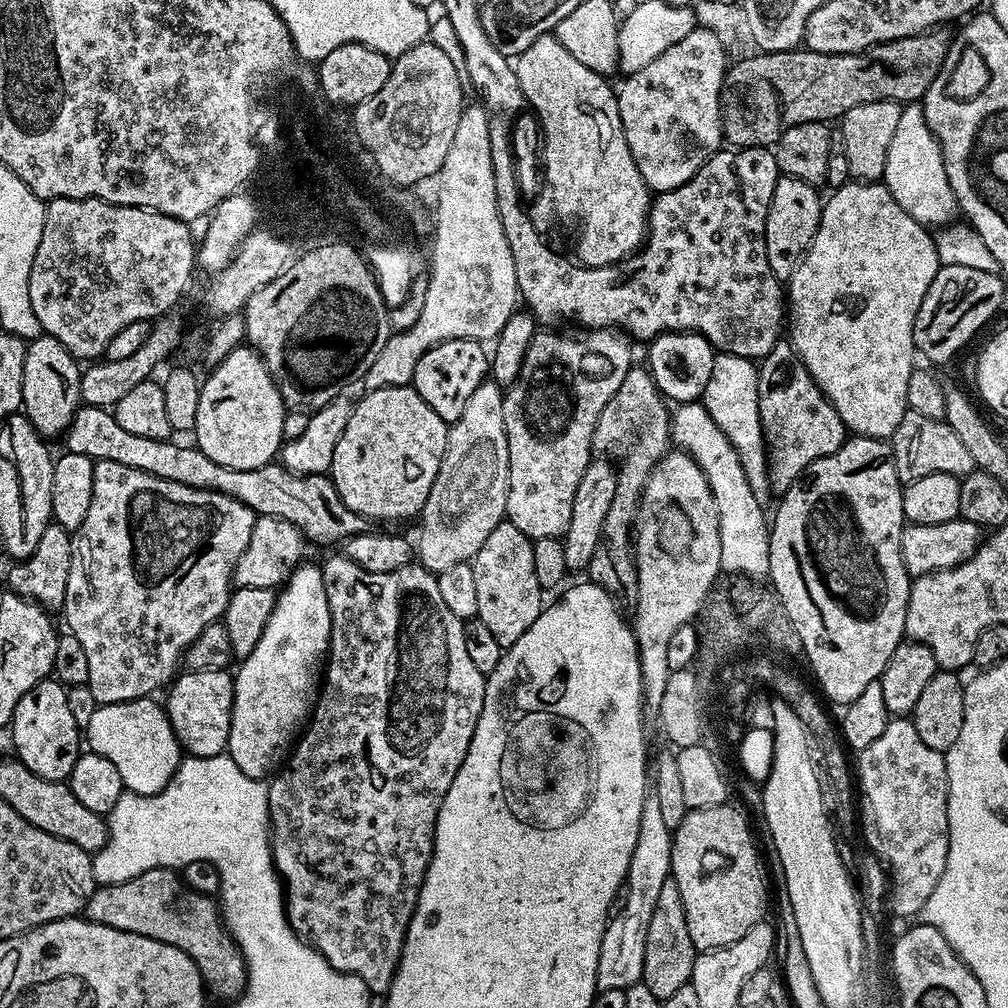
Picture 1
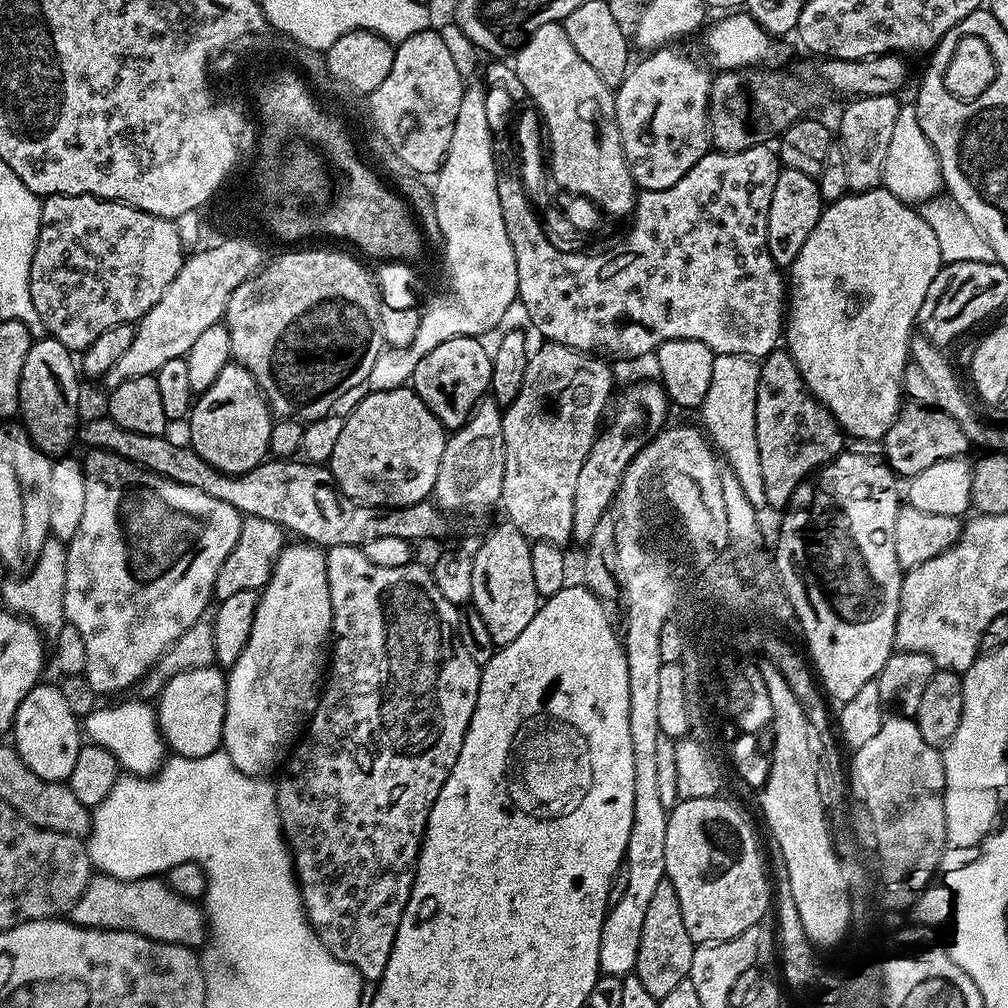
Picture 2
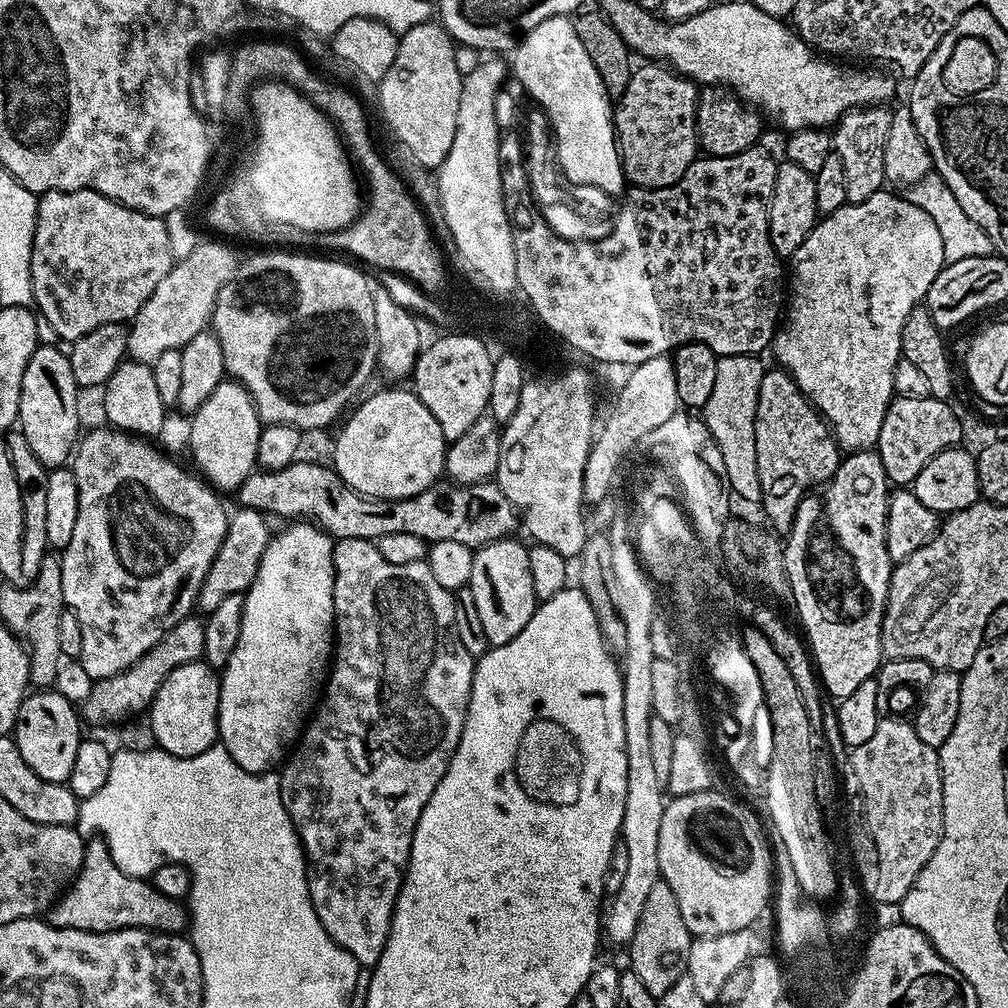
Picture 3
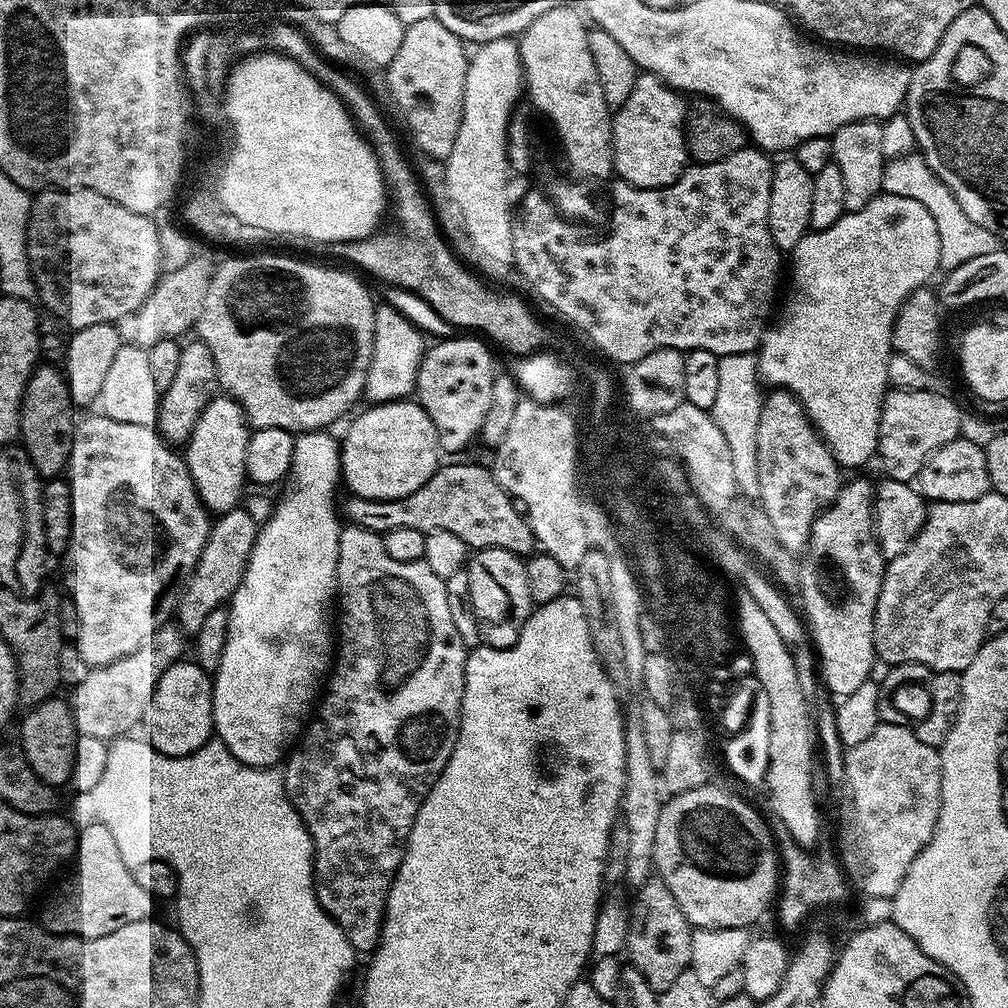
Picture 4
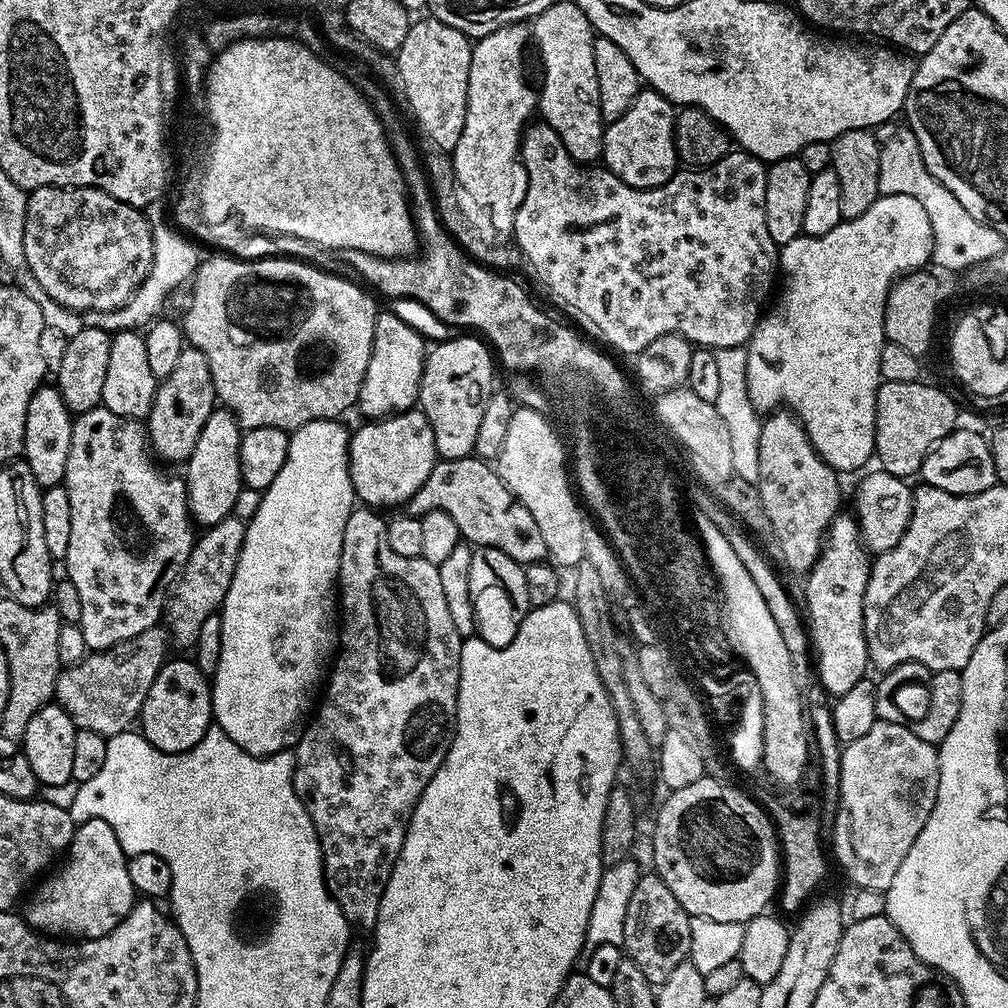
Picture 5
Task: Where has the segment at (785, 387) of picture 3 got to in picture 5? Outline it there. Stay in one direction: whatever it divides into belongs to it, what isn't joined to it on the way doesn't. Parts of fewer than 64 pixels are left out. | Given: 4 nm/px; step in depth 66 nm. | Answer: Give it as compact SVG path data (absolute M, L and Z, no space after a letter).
M773 410L763 417L758 438L758 482L755 486L762 498L762 510L766 510L770 526L774 526L775 547L780 547L780 556L790 571L806 574L820 557L824 535L832 525L832 519L841 511L840 480L837 472L816 453L806 430L791 412Z

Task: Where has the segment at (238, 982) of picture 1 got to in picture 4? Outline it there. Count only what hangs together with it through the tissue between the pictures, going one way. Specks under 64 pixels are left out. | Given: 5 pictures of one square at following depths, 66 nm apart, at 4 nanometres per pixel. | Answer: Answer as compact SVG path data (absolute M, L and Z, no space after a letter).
M91 824L79 829L76 837L76 855L74 865L76 873L72 876L72 885L65 890L64 896L52 900L44 912L42 927L57 936L81 936L82 938L102 938L102 934L114 934L122 926L130 926L130 922L147 920L158 907L157 901L138 882L135 871L122 862L122 853L118 850L118 842L114 842L114 834L105 824Z

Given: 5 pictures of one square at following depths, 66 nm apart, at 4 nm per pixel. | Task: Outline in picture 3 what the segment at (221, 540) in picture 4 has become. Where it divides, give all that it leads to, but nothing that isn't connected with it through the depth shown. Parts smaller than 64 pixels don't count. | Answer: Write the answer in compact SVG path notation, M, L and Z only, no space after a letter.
M237 507L228 517L226 538L214 558L210 562L210 570L202 582L200 592L196 595L196 608L207 614L215 610L222 601L230 598L230 594L243 594L254 582L258 574L258 566L262 554L266 554L266 546L270 539L270 530L264 521L265 513L253 508Z

